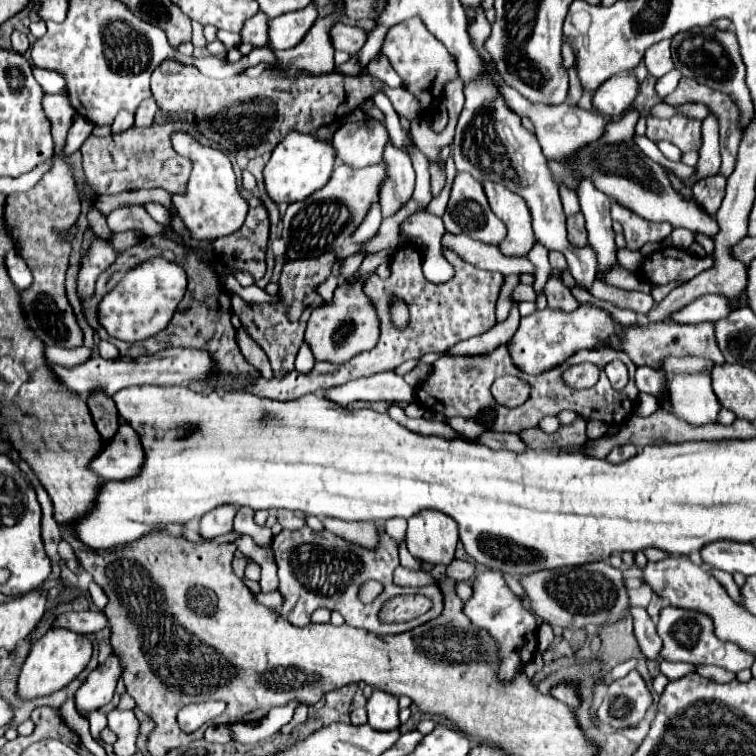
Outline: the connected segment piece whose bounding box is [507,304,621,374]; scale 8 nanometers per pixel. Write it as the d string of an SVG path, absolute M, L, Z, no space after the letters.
M583 304L581 310L569 313L546 307L520 319L519 327L507 343L507 347L513 362L517 362L521 370L525 370L527 374L541 374L557 366L557 362L563 362L565 358L569 358L569 354L577 350L585 348L591 350L597 346L605 346L605 338L613 334L613 326L621 324L615 322L607 312L591 304Z

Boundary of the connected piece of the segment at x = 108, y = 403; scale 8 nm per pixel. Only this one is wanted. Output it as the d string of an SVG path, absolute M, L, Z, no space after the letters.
M97 394L97 398L87 398L87 406L91 410L91 416L95 420L99 434L103 436L105 442L109 442L119 428L119 416L117 416L111 396Z

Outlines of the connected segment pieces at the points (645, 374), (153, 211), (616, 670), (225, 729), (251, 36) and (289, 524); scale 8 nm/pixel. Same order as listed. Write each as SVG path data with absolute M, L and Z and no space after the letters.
M647 366L637 368L635 372L635 386L639 388L639 392L647 392L653 394L657 398L661 398L659 394L665 392L665 374L661 374L661 370L649 370Z
M147 202L147 204L145 204L145 210L151 214L151 218L153 218L155 222L167 224L167 222L171 220L169 210L167 210L167 208L163 208L163 206L161 206L161 204L157 204L157 202Z
M630 659L622 664L618 664L610 671L610 676L613 681L625 677L630 671L636 668L637 661Z
M217 725L208 727L204 738L210 743L225 744L231 740L231 732L228 725Z
M259 12L251 20L247 20L245 26L241 28L241 42L249 42L251 46L259 48L261 44L267 42L267 38L265 38L265 26L267 26L267 16Z
M277 510L277 522L287 530L299 530L305 526L305 514L293 510Z

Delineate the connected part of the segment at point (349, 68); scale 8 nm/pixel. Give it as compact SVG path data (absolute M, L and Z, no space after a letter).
M357 53L353 54L347 62L339 66L338 71L350 76L359 75L362 71L362 66L359 63Z

